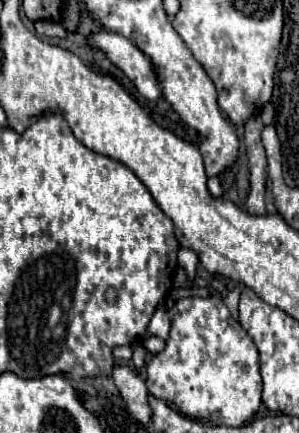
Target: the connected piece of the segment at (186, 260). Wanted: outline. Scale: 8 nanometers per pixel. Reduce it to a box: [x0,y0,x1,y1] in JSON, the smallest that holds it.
[179,248,199,284]

